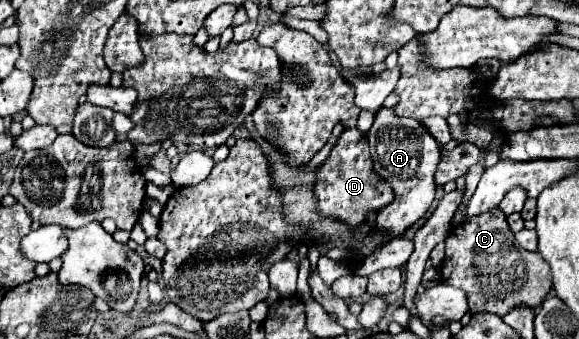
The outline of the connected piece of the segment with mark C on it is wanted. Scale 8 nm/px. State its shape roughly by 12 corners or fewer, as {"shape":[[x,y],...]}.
{"shape":[[498,207],[448,235],[440,277],[472,315],[536,309],[548,265]]}

